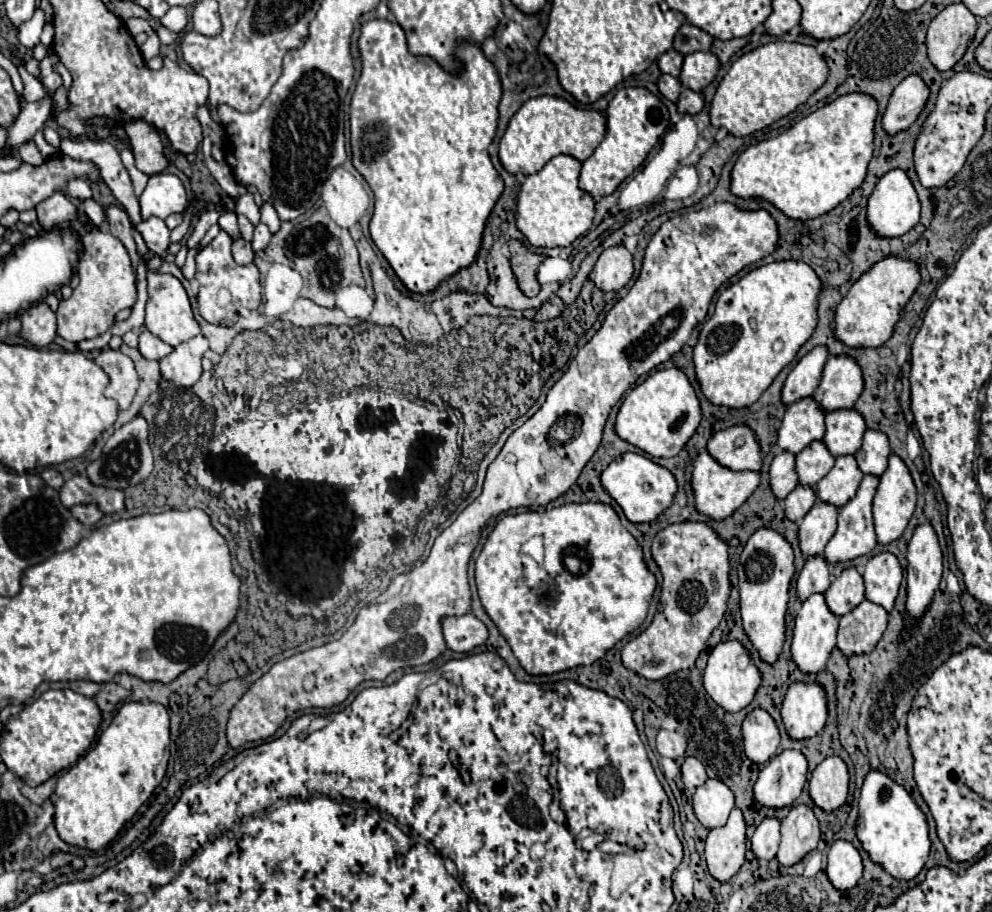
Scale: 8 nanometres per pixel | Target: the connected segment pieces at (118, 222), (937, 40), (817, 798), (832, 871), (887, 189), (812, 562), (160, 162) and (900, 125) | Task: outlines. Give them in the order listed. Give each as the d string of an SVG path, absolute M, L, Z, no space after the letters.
M108 205L106 213L108 213L108 221L110 221L110 231L124 243L124 247L128 249L128 253L132 257L132 267L136 269L138 253L136 253L136 243L134 243L132 233L130 233L132 223L130 223L128 213L122 207L118 207L118 205Z
M964 3L948 5L940 11L926 35L928 59L938 71L952 69L964 55L976 33L976 17L968 11Z
M826 757L810 777L810 799L816 807L830 813L848 797L848 769L840 757Z
M836 841L828 851L826 873L830 883L838 891L848 891L856 887L862 877L860 853L848 841Z
M892 169L884 177L880 177L880 181L876 183L872 195L868 197L866 219L868 219L870 229L878 237L882 237L882 239L902 237L920 221L920 201L918 201L918 195L916 195L908 175L902 169Z
M816 555L814 559L808 559L802 567L798 581L796 581L796 595L800 601L806 601L814 593L824 593L830 587L830 567L822 559L822 555Z
M134 119L134 121L124 123L124 131L130 139L130 149L134 153L136 167L142 173L146 173L150 177L150 175L158 175L170 167L172 161L164 155L162 139L150 123L146 123L142 119Z
M918 75L906 77L894 91L882 115L882 129L888 135L896 135L908 129L926 105L930 91Z

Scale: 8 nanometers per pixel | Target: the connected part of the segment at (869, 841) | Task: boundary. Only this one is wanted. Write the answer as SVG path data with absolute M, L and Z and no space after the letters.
M870 771L864 779L856 837L860 839L862 849L868 853L872 863L880 865L898 881L910 881L918 877L930 853L928 823L924 813L918 809L904 787L898 787L898 783L894 783L888 775L882 775L880 771Z

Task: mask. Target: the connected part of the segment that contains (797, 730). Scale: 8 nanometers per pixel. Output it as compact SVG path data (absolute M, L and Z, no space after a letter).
M794 683L782 703L782 721L790 739L810 739L822 731L828 717L826 693L818 685Z

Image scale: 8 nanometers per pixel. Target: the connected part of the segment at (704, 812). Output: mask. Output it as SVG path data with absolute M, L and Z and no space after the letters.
M708 779L702 787L696 789L692 805L698 821L706 829L724 827L730 811L734 809L734 795L722 781Z

